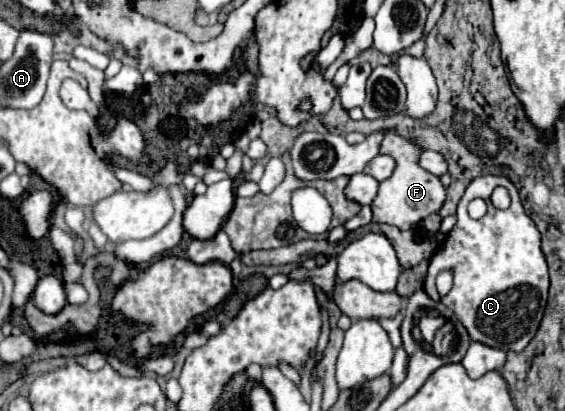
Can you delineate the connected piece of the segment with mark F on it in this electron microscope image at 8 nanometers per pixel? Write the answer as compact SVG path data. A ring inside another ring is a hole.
M388 131L380 145L380 153L394 157L396 167L394 167L392 177L380 183L378 197L372 201L372 213L374 213L372 221L374 223L388 223L398 229L410 229L412 225L416 225L418 221L436 213L442 207L442 203L446 199L446 189L436 175L428 173L426 169L422 169L418 165L420 147L416 147L414 141L404 139L400 135L396 135L394 131Z

